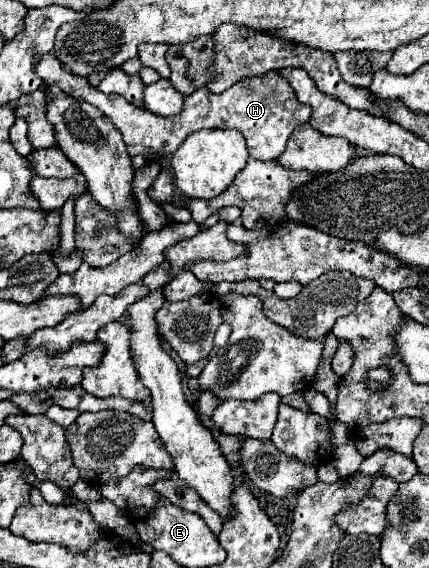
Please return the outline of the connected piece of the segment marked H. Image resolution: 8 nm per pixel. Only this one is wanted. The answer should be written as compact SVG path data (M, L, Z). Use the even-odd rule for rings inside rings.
M44 55L40 63L36 65L36 73L42 77L44 85L58 85L70 97L86 99L88 103L98 107L122 133L128 155L142 155L148 159L152 159L156 153L172 155L172 151L176 151L176 147L184 143L186 135L200 129L236 129L246 137L250 157L262 159L262 161L276 159L284 151L284 143L288 141L294 127L298 127L300 123L306 123L312 115L310 107L296 99L296 93L278 71L268 71L268 73L262 73L260 77L256 75L256 77L240 79L240 83L234 83L228 91L222 91L218 95L204 91L202 87L196 93L186 97L182 113L174 117L154 115L148 109L128 103L120 95L112 95L110 99L110 95L90 87L86 77L72 75L70 71L66 71L54 55Z

